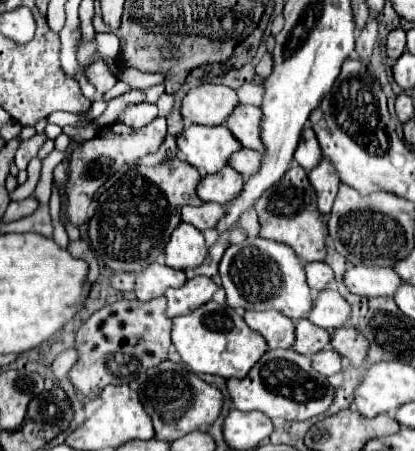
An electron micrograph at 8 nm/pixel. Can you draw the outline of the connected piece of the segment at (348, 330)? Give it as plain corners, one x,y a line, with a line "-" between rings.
351,326
335,328
331,332
331,348
347,358
353,366
361,366
367,356
367,340

